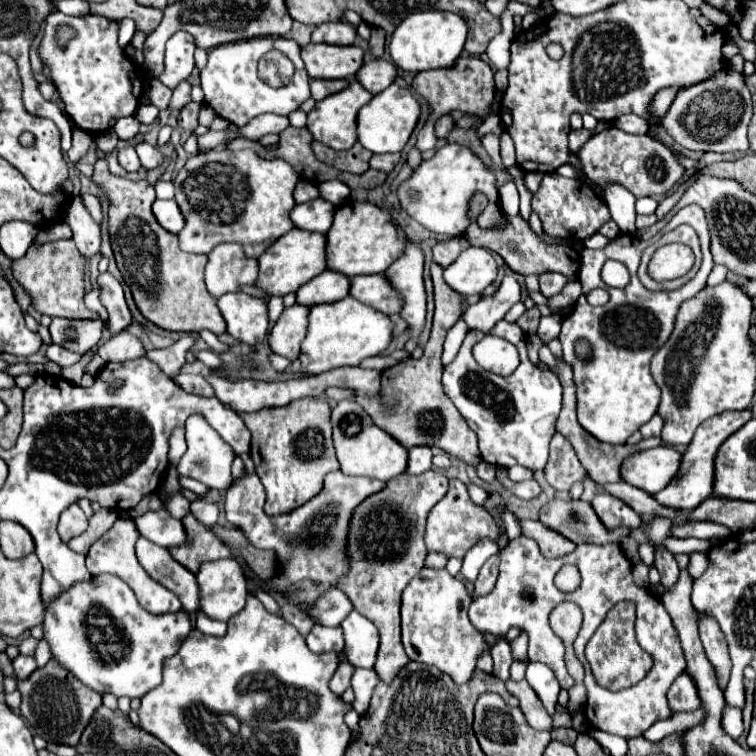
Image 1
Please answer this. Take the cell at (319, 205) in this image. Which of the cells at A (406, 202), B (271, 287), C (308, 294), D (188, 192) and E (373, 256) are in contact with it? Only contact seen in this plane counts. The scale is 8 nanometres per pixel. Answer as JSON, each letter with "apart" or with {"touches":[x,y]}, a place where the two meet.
{"A":"apart","B":{"touches":[308,231]},"C":"apart","D":{"touches":[290,217]},"E":{"touches":[332,221]}}

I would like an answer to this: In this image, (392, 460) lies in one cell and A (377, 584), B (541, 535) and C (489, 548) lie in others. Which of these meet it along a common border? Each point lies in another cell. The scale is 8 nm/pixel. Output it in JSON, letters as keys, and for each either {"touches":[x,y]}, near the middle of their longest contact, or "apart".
{"A":{"touches":[394,478]},"B":"apart","C":"apart"}

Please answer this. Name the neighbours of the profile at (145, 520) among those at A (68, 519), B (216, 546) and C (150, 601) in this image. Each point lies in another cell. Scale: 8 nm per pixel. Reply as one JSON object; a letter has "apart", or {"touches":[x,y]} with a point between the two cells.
{"A":"apart","B":{"touches":[185,535]},"C":{"touches":[135,527]}}

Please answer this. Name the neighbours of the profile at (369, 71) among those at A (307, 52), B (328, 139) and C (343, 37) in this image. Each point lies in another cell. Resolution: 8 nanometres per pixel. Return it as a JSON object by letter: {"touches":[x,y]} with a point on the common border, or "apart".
{"A":{"touches":[357,70]},"B":{"touches":[363,87]},"C":"apart"}

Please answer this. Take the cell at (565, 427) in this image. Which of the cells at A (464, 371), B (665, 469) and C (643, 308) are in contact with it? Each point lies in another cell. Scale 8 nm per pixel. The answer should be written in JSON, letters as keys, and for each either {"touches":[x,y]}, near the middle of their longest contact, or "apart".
{"A":{"touches":[561,394]},"B":{"touches":[631,454]},"C":{"touches":[576,411]}}

